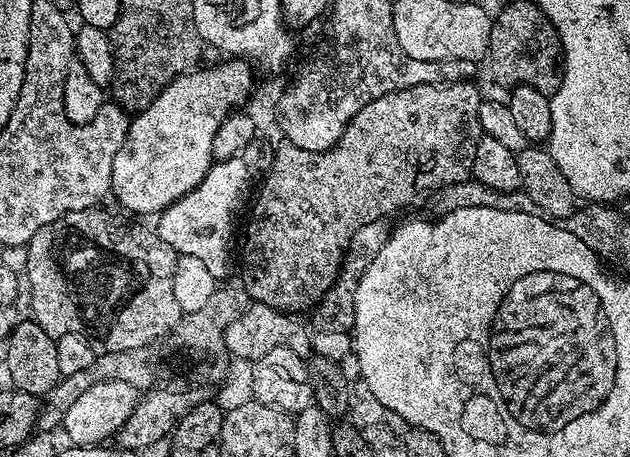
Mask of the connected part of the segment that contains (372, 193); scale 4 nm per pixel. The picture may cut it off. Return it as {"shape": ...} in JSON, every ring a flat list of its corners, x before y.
{"shape":[[475,81,463,82,419,82,416,86,402,88,390,92,386,96,378,96,378,100,370,100,362,112,358,112,346,124,342,136,326,152,306,152,306,148,298,148,285,141,281,146,275,147,272,162,266,167,266,173,259,183,260,195,252,206,252,219,248,222,248,231,244,234,244,255,240,258,240,274,244,277,244,290,252,297,253,303,262,306,272,306,276,310,285,312,300,312,318,303,327,290,333,289,337,281,340,267,344,264,344,255,348,253,353,238,356,237,362,224,370,224,387,219,387,214,403,208,407,202,415,200,419,194,431,195,432,191,443,186,453,186,459,182,466,182,472,178,472,165,474,164,474,148,482,137,478,108,482,101,480,90,475,86]]}

